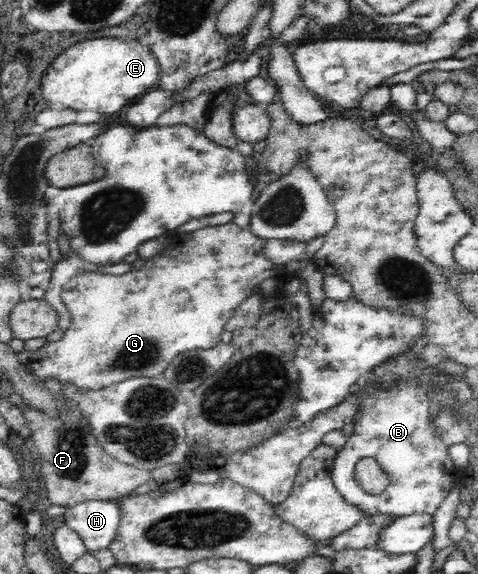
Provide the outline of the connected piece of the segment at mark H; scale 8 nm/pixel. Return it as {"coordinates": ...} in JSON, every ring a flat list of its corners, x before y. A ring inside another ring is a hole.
{"coordinates":[[120,499,81,502,66,510,64,518,65,524,70,525,80,535,90,553,96,550,108,550,122,520]]}

